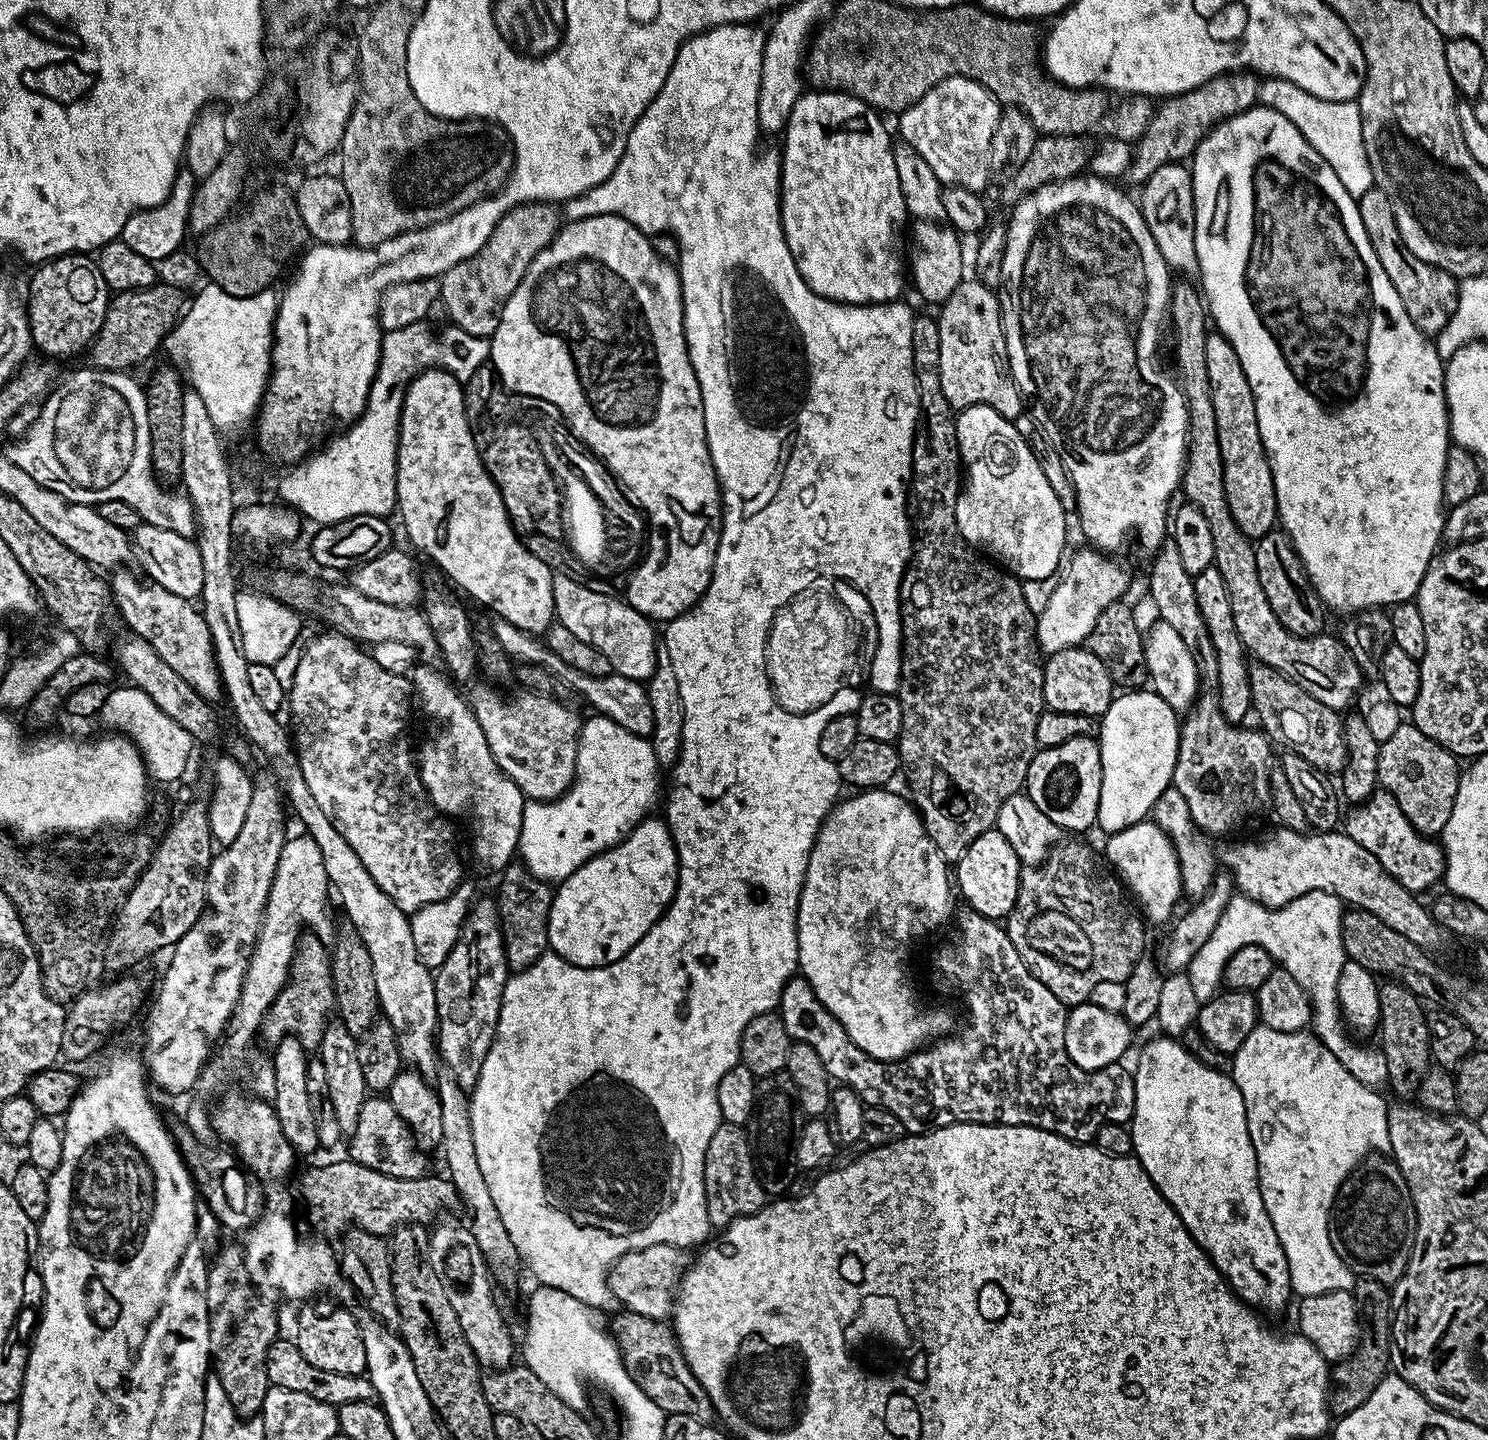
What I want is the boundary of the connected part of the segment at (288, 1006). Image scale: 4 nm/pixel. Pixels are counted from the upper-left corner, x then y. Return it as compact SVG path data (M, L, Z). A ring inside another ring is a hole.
M311 934L301 935L296 942L296 955L292 958L290 979L274 998L264 1015L262 1036L275 1042L289 1034L295 1034L305 1050L319 1049L324 1028L336 1007L336 995L332 985L330 952L325 941Z

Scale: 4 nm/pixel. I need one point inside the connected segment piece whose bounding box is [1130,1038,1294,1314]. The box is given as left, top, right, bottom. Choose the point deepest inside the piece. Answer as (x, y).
(1189, 1131)

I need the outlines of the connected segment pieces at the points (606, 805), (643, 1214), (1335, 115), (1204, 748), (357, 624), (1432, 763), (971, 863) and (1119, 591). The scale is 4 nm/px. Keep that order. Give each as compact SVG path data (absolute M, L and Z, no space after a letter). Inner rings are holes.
M596 714L593 717L593 720L585 719L580 726L580 741L576 744L576 779L572 787L556 800L528 800L522 810L522 830L520 831L518 856L527 871L545 882L559 882L566 879L570 874L574 874L574 870L578 870L578 866L582 866L591 856L597 856L599 852L604 852L608 848L613 848L614 845L619 844L624 837L630 835L651 813L648 811L655 806L656 795L660 792L662 769L654 758L651 739L638 734L630 734L630 730L622 730L622 726L618 726L618 722L614 722L605 716Z
M755 23L750 24L719 24L717 28L710 28L707 32L700 32L696 36L689 36L680 48L677 50L676 57L672 63L670 74L666 78L666 82L662 86L662 90L658 90L658 94L646 106L646 110L638 118L638 122L634 122L634 126L628 135L628 141L624 147L622 158L618 162L618 166L614 166L614 174L610 174L610 178L606 178L606 182L602 182L596 188L591 188L588 192L583 192L580 196L575 196L573 200L567 201L563 205L562 212L569 221L584 220L587 216L621 216L626 218L626 222L634 225L638 231L645 234L653 234L652 232L669 232L676 239L676 244L680 247L680 264L678 263L678 271L680 274L680 285L682 286L682 302L684 303L684 333L686 334L686 346L690 354L690 362L694 366L694 374L698 378L698 386L702 390L702 410L706 418L706 442L710 450L710 458L714 462L714 470L716 477L720 483L720 503L722 505L722 515L720 518L720 541L718 542L718 550L714 558L714 566L712 567L712 581L708 589L702 594L702 598L689 612L683 612L681 616L675 616L667 621L662 628L662 647L670 654L670 662L674 666L674 675L678 677L678 694L682 694L682 710L684 711L684 725L682 726L682 746L680 747L680 757L676 763L676 767L671 769L672 776L672 797L668 800L668 816L666 815L666 823L670 831L672 831L672 840L676 843L676 857L680 863L680 877L676 883L676 896L672 899L668 906L667 912L661 916L660 921L651 928L646 935L638 941L631 950L622 958L618 958L618 962L614 962L610 966L602 966L601 968L583 968L582 966L574 966L570 962L566 962L566 958L556 955L555 952L549 950L543 956L539 956L530 967L521 972L512 972L508 977L504 993L500 999L500 1017L498 1018L498 1026L496 1027L496 1037L490 1046L490 1050L486 1054L486 1062L482 1062L482 1074L478 1074L478 1082L475 1088L470 1092L469 1110L470 1122L473 1126L474 1149L478 1156L478 1165L484 1178L486 1185L490 1190L490 1195L494 1200L495 1206L498 1208L498 1214L501 1215L502 1225L506 1226L509 1231L510 1238L513 1239L514 1246L517 1248L519 1255L522 1257L523 1263L528 1263L532 1267L532 1272L537 1276L541 1285L550 1288L567 1288L569 1290L580 1290L576 1288L596 1288L601 1287L602 1281L607 1277L608 1271L612 1269L616 1260L622 1258L631 1252L642 1250L646 1246L654 1246L655 1244L673 1244L675 1248L688 1250L691 1244L700 1246L709 1239L710 1225L708 1223L708 1215L706 1214L706 1186L704 1185L704 1163L706 1162L706 1146L710 1146L710 1138L714 1138L714 1130L718 1130L718 1126L722 1123L720 1111L718 1110L718 1082L722 1082L722 1074L726 1074L726 1070L730 1070L735 1064L740 1063L740 1035L742 1030L746 1030L746 1026L758 1014L766 1014L773 1011L780 1003L780 995L788 980L795 977L798 972L800 959L798 958L798 934L796 933L796 911L798 910L798 902L802 894L802 886L804 885L804 875L806 874L806 866L808 865L808 856L812 852L812 847L816 841L816 835L820 833L820 827L824 824L824 819L828 817L829 812L834 807L834 801L841 795L842 781L840 779L840 769L837 761L828 760L822 754L822 750L818 746L818 738L822 738L822 730L826 726L826 722L833 720L835 716L840 716L840 708L847 710L849 714L855 713L856 707L859 706L862 696L859 691L854 694L844 694L844 700L840 700L840 704L836 704L836 708L832 708L832 712L816 712L816 716L808 716L808 720L796 720L796 716L784 716L784 712L780 712L780 708L776 708L776 704L772 704L772 696L768 696L768 684L764 684L764 660L760 660L760 644L764 644L764 628L768 628L768 616L772 616L772 608L776 608L776 604L780 604L780 600L788 600L788 596L792 596L792 592L796 592L796 588L804 588L804 584L808 584L808 580L812 580L812 576L816 576L816 572L836 572L837 578L848 581L850 578L856 578L856 584L860 584L860 588L864 588L864 592L868 592L868 596L874 606L874 616L876 617L876 625L878 626L878 634L876 635L876 645L880 652L874 654L870 658L871 664L880 668L884 672L886 684L885 691L896 694L900 690L900 671L902 670L902 650L904 649L904 639L902 634L910 636L910 634L920 634L920 638L926 636L934 636L934 638L944 638L944 640L954 640L958 638L962 626L958 626L954 622L954 618L958 616L958 584L938 584L938 582L930 582L934 578L934 566L914 566L915 568L926 568L924 574L920 578L910 578L912 569L909 567L910 557L912 555L912 533L910 531L910 513L908 511L908 498L914 496L922 496L916 494L916 483L914 486L906 486L912 474L912 439L916 436L916 419L920 416L920 395L916 389L916 366L912 362L912 343L910 342L910 326L912 325L912 317L914 312L921 311L925 307L925 300L916 289L908 288L901 293L902 302L889 302L886 304L838 304L835 300L828 300L824 296L814 294L814 290L810 290L810 286L806 286L806 282L798 274L798 266L796 258L790 254L790 246L786 246L786 238L782 230L782 222L780 221L780 162L781 157L776 156L772 152L760 152L756 156L756 139L762 136L760 131L760 123L758 122L758 86L760 85L760 75L762 74L762 58L764 57L764 38L765 33L756 29Z
M1268 78L1260 85L1259 103L1266 108L1278 110L1278 114L1286 114L1294 126L1330 162L1330 170L1338 174L1338 182L1346 186L1350 195L1359 197L1366 194L1366 190L1374 187L1370 158L1366 158L1366 146L1362 142L1362 114L1356 100L1327 100L1318 98L1289 80Z
M1170 538L1165 539L1153 556L1156 557L1148 572L1148 592L1152 595L1152 604L1160 611L1159 619L1174 626L1182 642L1186 642L1190 654L1194 654L1200 679L1196 698L1180 725L1180 745L1171 787L1186 798L1190 818L1201 833L1224 836L1234 831L1243 820L1269 807L1274 748L1263 731L1232 724L1222 714L1222 706L1218 702L1218 654L1214 654L1214 642L1210 642L1206 622L1202 622L1202 610L1198 610L1198 598L1194 598L1193 577L1186 574L1178 546Z
M341 583L341 588L336 588L328 596L328 616L333 620L339 631L357 642L365 642L364 640L372 640L373 645L381 644L389 640L390 642L402 642L403 640L410 645L415 652L418 653L419 659L424 662L432 662L437 659L436 635L430 630L428 619L424 617L423 611L419 607L413 606L392 606L386 602L376 602L374 598L366 598L366 594L362 594L359 590L354 590L351 584Z
M1403 722L1394 734L1380 745L1378 754L1378 785L1390 793L1394 802L1406 814L1410 826L1421 836L1436 838L1450 822L1450 810L1454 810L1454 798L1458 794L1461 765L1458 757L1446 750L1434 738L1426 738L1422 730L1411 722Z
M995 830L982 834L970 842L970 850L954 866L954 884L964 895L964 904L982 914L987 920L1003 921L1014 910L1020 889L1022 865L1014 846Z
M1091 546L1083 547L1073 554L1072 561L1070 556L1063 565L1054 594L1050 594L1050 602L1046 602L1046 610L1036 617L1034 635L1041 653L1051 654L1083 645L1090 630L1094 630L1094 622L1098 622L1098 614L1102 614L1106 606L1117 603L1128 588L1128 572L1116 558L1109 558L1103 551Z

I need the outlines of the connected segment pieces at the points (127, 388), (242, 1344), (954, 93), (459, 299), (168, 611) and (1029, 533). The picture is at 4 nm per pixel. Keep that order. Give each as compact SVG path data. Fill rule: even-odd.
M87 367L70 373L65 380L63 377L39 405L36 421L29 426L28 433L17 444L7 445L6 451L14 466L26 470L38 486L75 504L95 506L111 500L130 502L130 506L138 510L143 523L162 526L162 530L174 530L174 534L195 537L195 510L188 497L183 491L169 490L152 470L147 398L141 381L131 380L127 371L106 372L103 368Z
M228 1244L208 1264L206 1306L210 1330L210 1368L222 1382L226 1398L242 1418L261 1415L269 1390L266 1374L266 1354L278 1339L276 1312L264 1300L244 1265L244 1254L239 1247Z
M951 76L937 82L922 99L899 113L899 139L926 158L941 185L960 185L980 194L990 177L990 138L994 138L1001 107L1000 101L978 82L968 76Z
M548 202L514 206L502 217L498 226L494 226L478 254L458 262L458 266L450 266L450 270L439 277L439 303L442 308L444 304L444 312L455 327L466 330L466 334L485 338L496 333L510 294L514 294L518 282L522 282L530 262L534 262L539 252L552 243L562 227L561 213L552 208L555 207Z
M128 570L111 573L110 587L115 607L120 607L128 623L125 625L136 635L146 638L146 642L158 650L162 662L167 662L181 678L186 678L203 700L216 702L222 696L220 672L210 630L201 609L193 601L178 598L178 594L170 594L170 590L162 590L157 584L145 582L139 575L136 577L134 573L124 571Z
M975 404L957 415L956 433L962 468L966 473L956 503L956 521L962 538L966 538L966 542L985 557L1005 560L1000 562L1007 565L1012 575L1021 581L1056 576L1065 559L1064 539L1068 536L1068 524L1064 521L1066 510L1062 502L1058 502L1050 482L1046 482L1046 474L1042 474L1038 458L1034 458L1015 423L1002 418L1002 414L990 406Z

